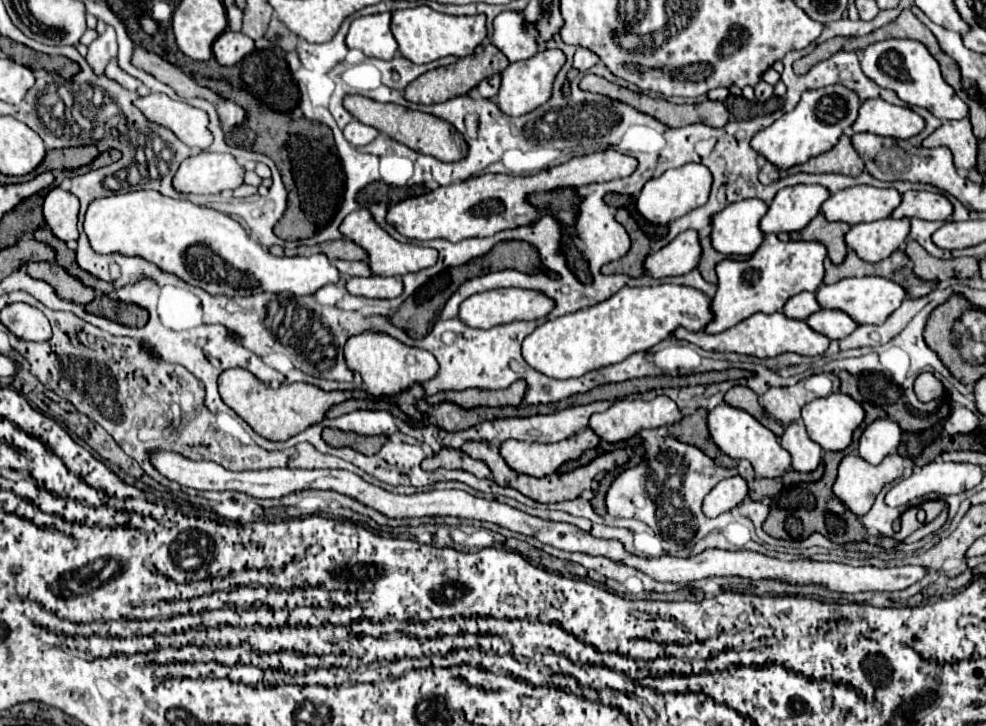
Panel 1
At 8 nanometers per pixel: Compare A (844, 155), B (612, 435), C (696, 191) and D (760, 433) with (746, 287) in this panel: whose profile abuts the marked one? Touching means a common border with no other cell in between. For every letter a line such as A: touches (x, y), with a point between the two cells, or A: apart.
A: apart
B: apart
C: apart
D: apart

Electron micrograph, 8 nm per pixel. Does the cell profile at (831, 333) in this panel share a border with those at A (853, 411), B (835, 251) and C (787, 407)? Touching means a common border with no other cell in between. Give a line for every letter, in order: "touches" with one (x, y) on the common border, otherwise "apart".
A: apart
B: apart
C: apart

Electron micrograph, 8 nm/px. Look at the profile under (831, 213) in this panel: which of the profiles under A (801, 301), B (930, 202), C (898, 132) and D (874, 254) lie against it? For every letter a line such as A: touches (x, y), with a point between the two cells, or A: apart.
A: apart
B: touches (897, 206)
C: apart
D: touches (870, 221)

